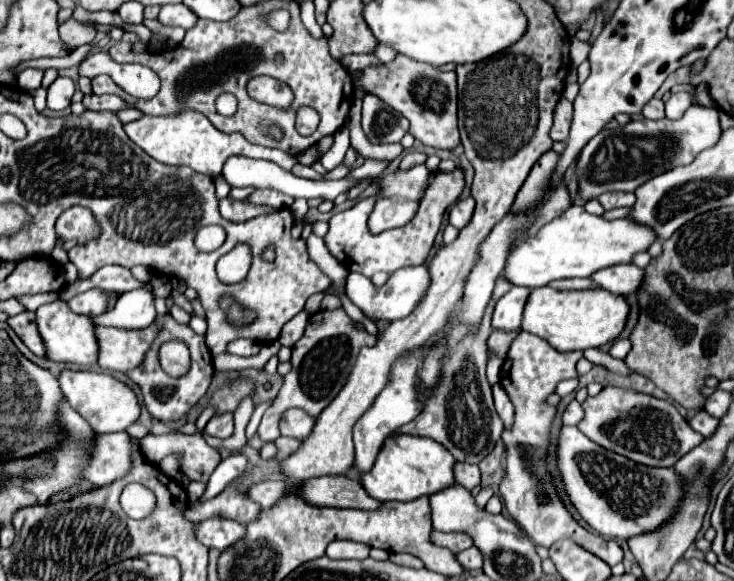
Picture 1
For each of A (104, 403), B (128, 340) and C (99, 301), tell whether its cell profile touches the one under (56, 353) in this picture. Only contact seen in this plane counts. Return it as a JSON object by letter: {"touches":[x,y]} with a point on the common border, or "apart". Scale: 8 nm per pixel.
{"A":{"touches":[82,367]},"B":{"touches":[98,344]},"C":{"touches":[76,311]}}

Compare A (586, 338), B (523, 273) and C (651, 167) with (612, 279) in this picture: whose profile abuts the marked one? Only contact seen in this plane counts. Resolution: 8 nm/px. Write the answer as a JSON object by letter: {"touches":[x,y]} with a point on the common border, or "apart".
{"A":{"touches":[609,290]},"B":{"touches":[608,267]},"C":"apart"}

